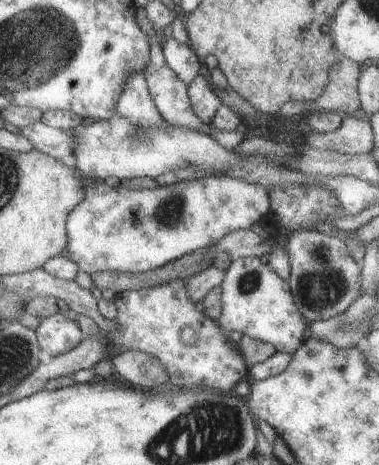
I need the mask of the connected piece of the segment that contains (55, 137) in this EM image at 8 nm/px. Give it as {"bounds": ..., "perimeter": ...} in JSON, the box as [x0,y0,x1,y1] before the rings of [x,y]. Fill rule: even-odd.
{"bounds":[18,119,74,161],"perimeter":[[[39,119],[22,128],[18,134],[27,138],[37,151],[48,154],[58,161],[70,161],[74,145],[74,137],[70,132],[51,128]]]}

